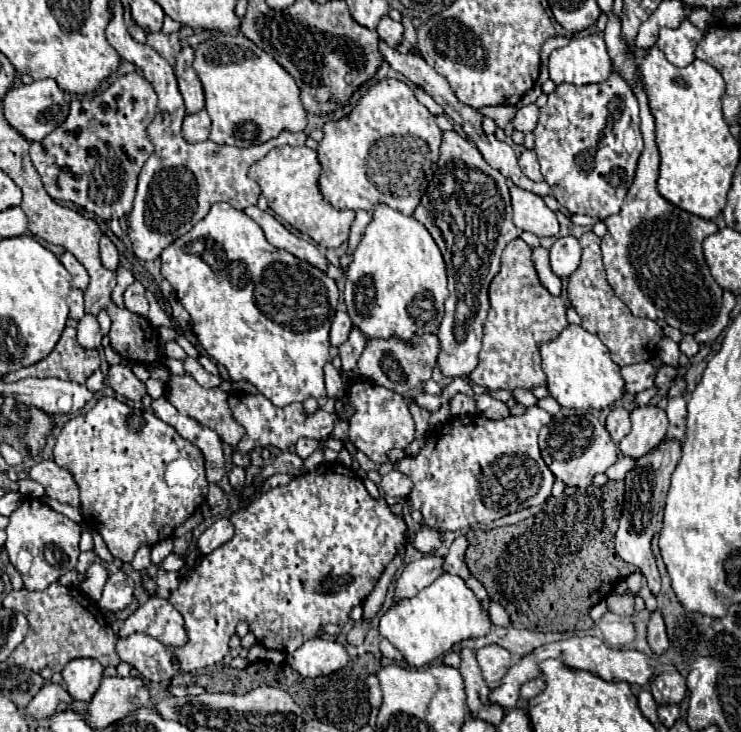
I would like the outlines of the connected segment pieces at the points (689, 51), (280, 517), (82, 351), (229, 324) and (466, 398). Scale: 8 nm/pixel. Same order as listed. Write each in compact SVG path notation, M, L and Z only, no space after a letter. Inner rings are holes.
M681 20L677 28L663 28L659 32L657 46L671 64L687 66L687 62L695 60L695 42L699 42L699 28L695 28L689 20Z
M325 462L325 464L319 464L317 470L313 470L313 472L309 472L309 474L303 474L303 476L297 476L297 478L291 480L287 486L277 486L277 488L269 490L269 492L263 494L261 498L253 500L253 502L247 506L247 510L245 510L243 514L233 514L233 516L231 516L231 522L233 522L233 526L235 526L235 536L233 536L229 542L225 542L223 546L219 546L217 550L213 550L211 554L203 556L201 562L199 562L199 566L195 566L187 578L181 578L181 580L179 580L179 588L173 590L171 596L169 596L169 602L171 602L171 604L175 606L175 610L179 610L179 614L183 616L183 622L185 622L183 628L187 630L187 642L185 642L183 646L165 646L165 644L161 644L159 640L155 640L155 638L151 638L151 636L147 636L147 634L141 634L141 632L135 632L135 634L131 634L131 636L127 636L127 638L119 638L119 640L117 640L119 658L121 658L123 662L129 662L133 668L137 668L137 672L139 672L141 678L145 678L145 680L149 680L149 682L169 682L177 670L193 672L193 670L199 670L199 668L205 668L205 666L211 666L211 664L221 662L221 660L225 658L225 654L229 652L229 638L235 634L235 628L237 628L239 622L247 622L247 624L249 624L249 632L255 636L257 644L261 644L263 648L267 648L267 650L281 650L281 652L293 652L295 648L301 646L301 642L319 636L325 624L343 626L343 624L349 620L351 608L357 606L357 604L361 604L361 602L369 596L369 592L373 590L373 586L377 584L377 580L379 580L379 576L383 574L385 566L393 560L393 556L397 554L397 550L399 550L401 544L410 545L423 554L431 554L431 552L441 544L441 530L431 530L429 526L422 525L415 533L411 533L407 524L405 524L405 520L397 518L397 516L389 510L387 502L383 502L383 500L373 500L373 498L369 496L369 492L365 490L361 478L359 478L355 472L351 472L351 468L347 468L347 466L339 464L339 462Z
M67 326L53 348L53 352L41 362L21 368L17 372L9 372L7 382L17 382L29 376L57 376L57 378L89 378L99 368L97 350L87 350L77 342L77 330Z
M219 202L219 204L213 204L209 214L197 222L193 226L193 230L189 230L185 236L177 238L169 248L163 250L161 254L161 260L163 260L163 266L161 266L161 272L163 276L171 282L179 302L185 306L185 310L189 312L191 316L191 324L193 324L193 334L197 336L197 342L203 346L203 350L217 362L217 364L223 364L229 372L229 378L231 382L249 382L253 384L263 396L267 396L275 406L287 406L291 402L305 402L307 398L321 398L325 396L325 382L323 382L323 366L325 362L329 360L329 326L333 322L333 316L335 316L335 306L337 306L337 298L339 298L339 292L337 292L337 284L335 280L331 280L325 272L321 272L319 268L311 266L305 262L305 270L301 266L301 260L295 258L293 254L287 254L285 250L279 250L275 246L271 246L261 230L261 226L251 220L243 210L237 210L233 208L231 204L225 204L225 202Z
M455 394L451 398L451 416L453 418L467 418L471 414L475 414L477 408L475 408L475 400L469 396L469 394Z

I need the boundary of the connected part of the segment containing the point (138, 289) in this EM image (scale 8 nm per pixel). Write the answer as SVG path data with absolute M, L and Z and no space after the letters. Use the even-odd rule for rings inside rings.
M133 282L133 284L125 290L125 296L123 296L123 298L125 298L125 306L127 306L131 312L139 314L139 316L147 316L147 312L149 312L149 304L147 304L143 292L145 292L145 288L141 286L141 282Z

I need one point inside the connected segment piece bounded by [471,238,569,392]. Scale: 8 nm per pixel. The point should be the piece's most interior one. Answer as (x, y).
(523, 315)

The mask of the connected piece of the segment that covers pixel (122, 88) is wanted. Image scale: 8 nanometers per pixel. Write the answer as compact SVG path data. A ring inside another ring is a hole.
M139 72L117 78L101 94L75 98L67 120L41 142L31 144L31 160L47 194L53 200L73 202L101 220L127 216L137 176L153 152L147 126L155 118L155 110L157 94Z

